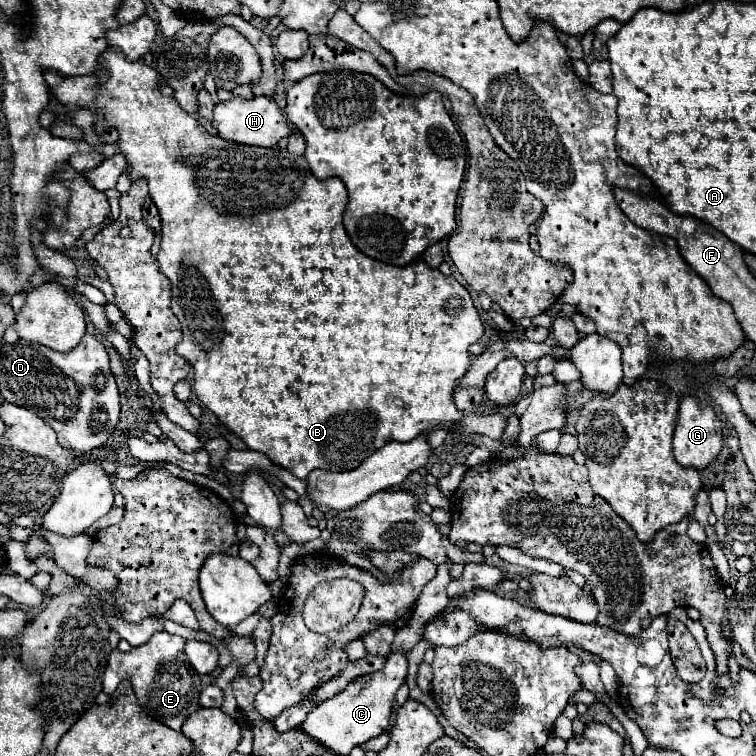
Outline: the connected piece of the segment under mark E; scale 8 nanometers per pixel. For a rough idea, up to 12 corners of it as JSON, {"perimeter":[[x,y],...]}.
{"perimeter":[[156,632],[112,650],[102,682],[130,680],[150,718],[180,730],[200,708],[186,640]]}

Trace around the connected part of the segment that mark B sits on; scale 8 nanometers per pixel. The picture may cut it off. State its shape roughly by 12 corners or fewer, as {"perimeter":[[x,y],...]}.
{"perimeter":[[108,46],[44,70],[162,220],[194,394],[298,478],[454,422],[484,336],[344,182]]}

